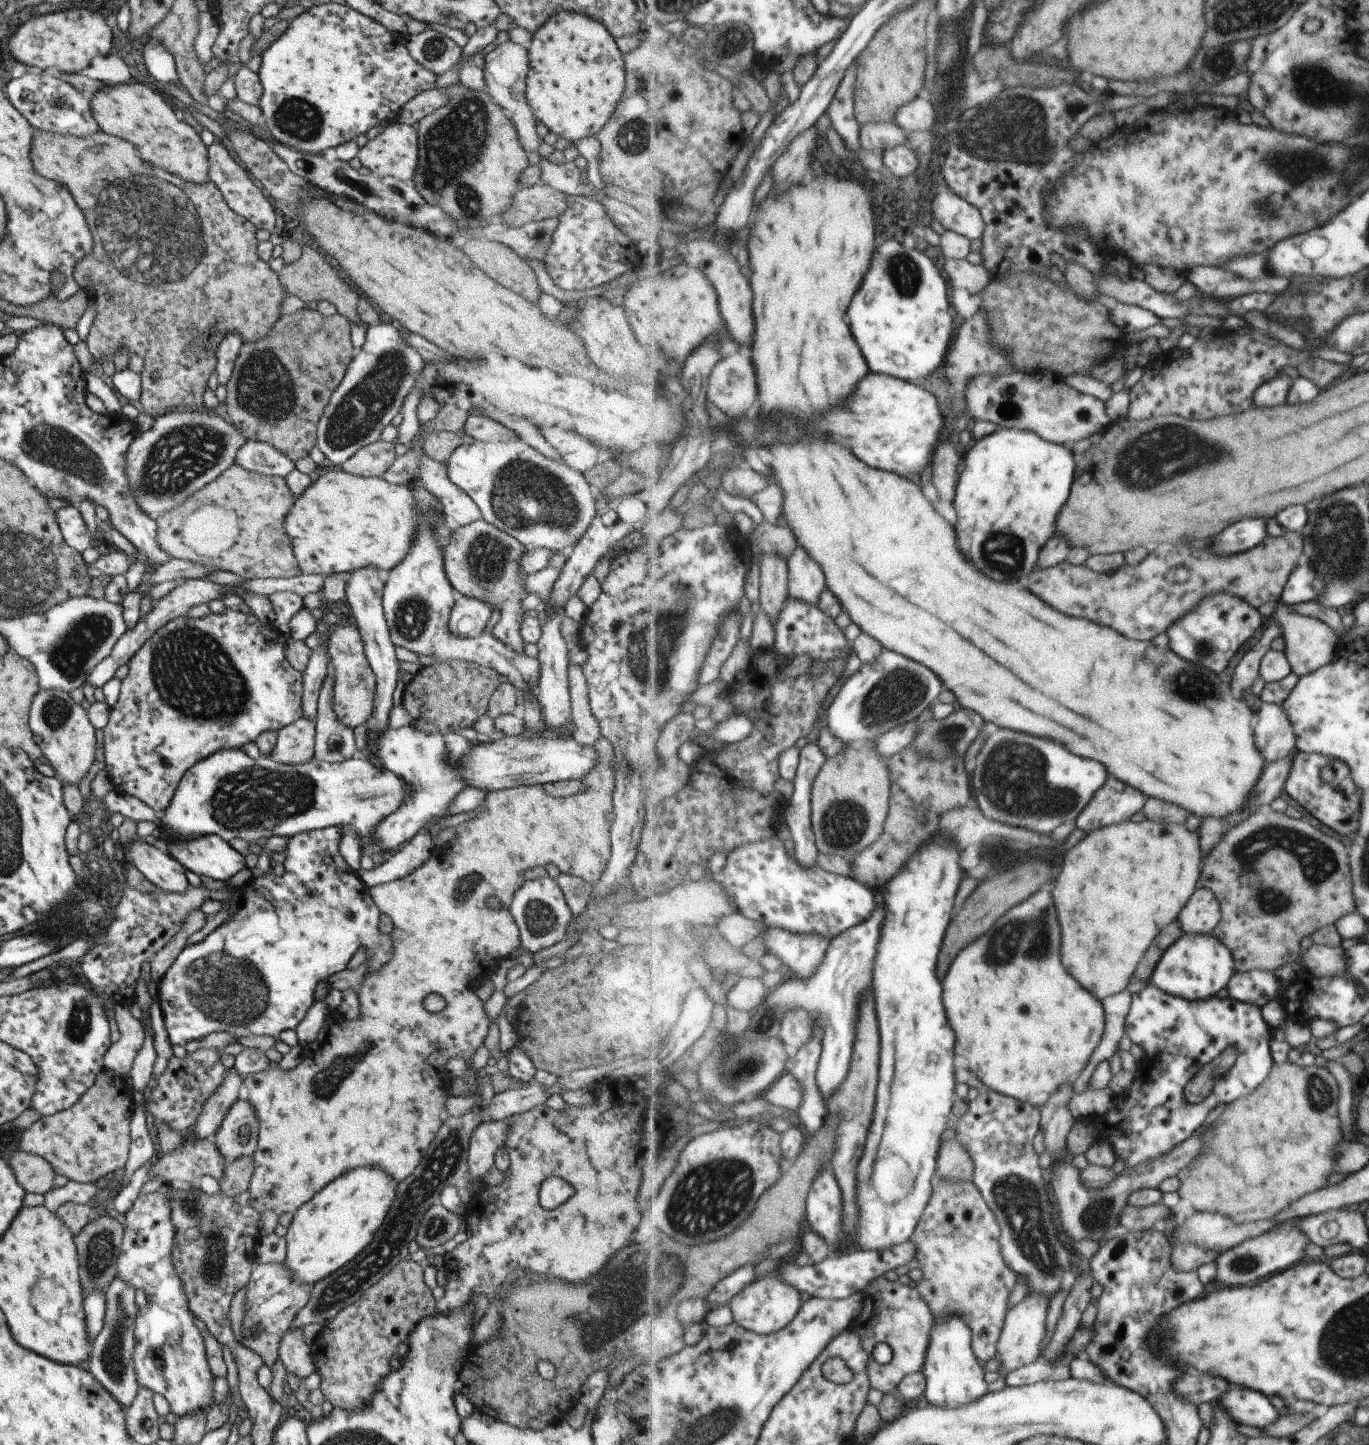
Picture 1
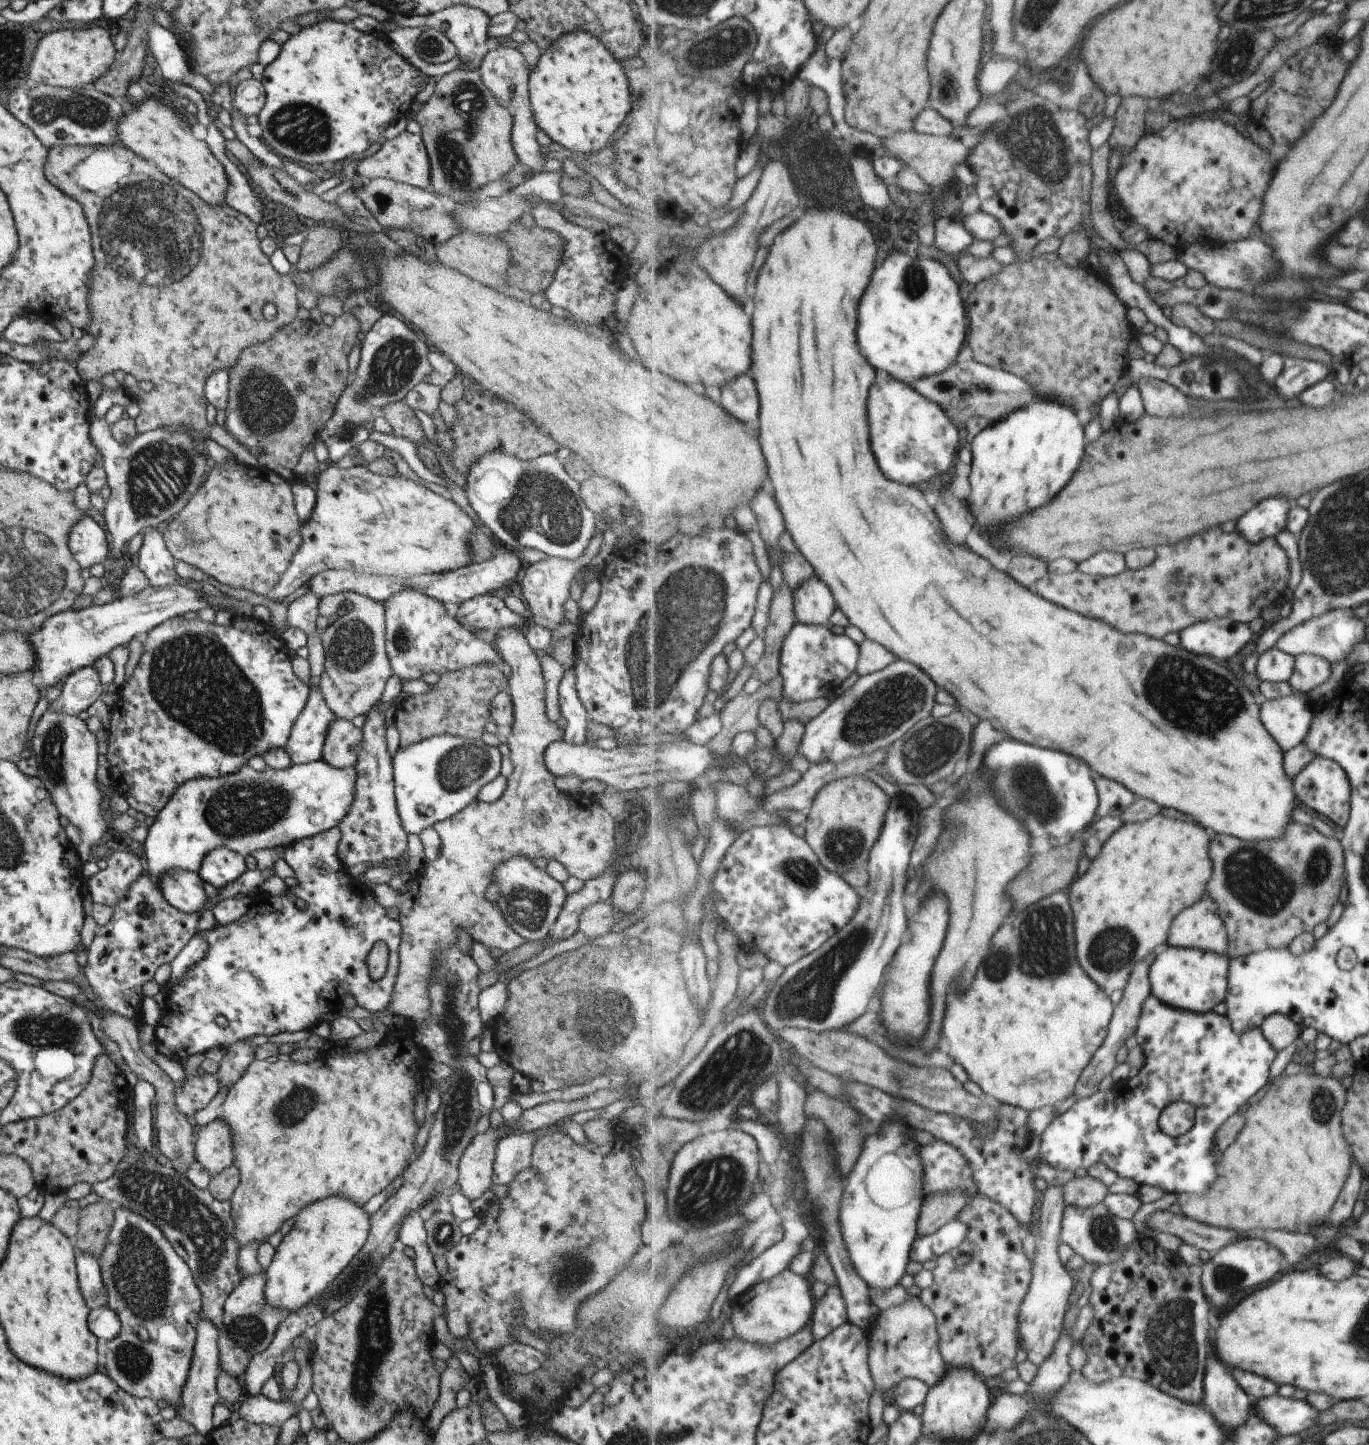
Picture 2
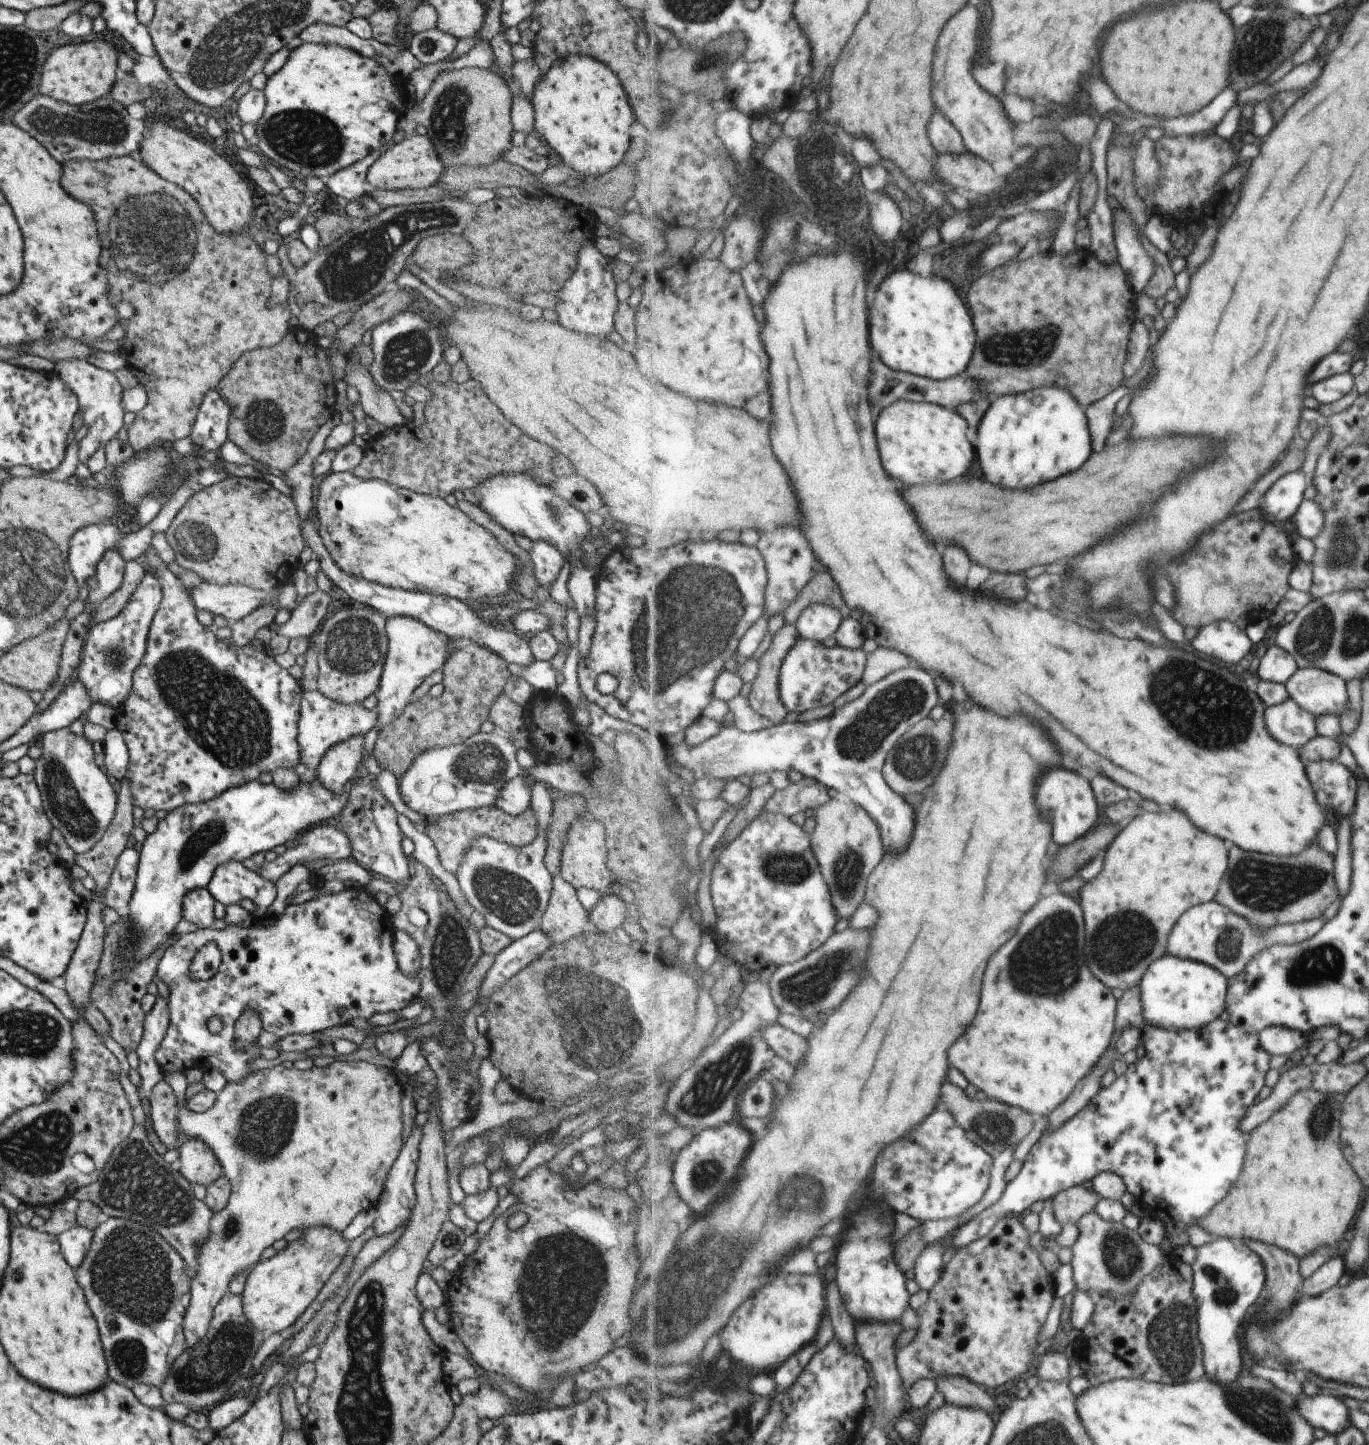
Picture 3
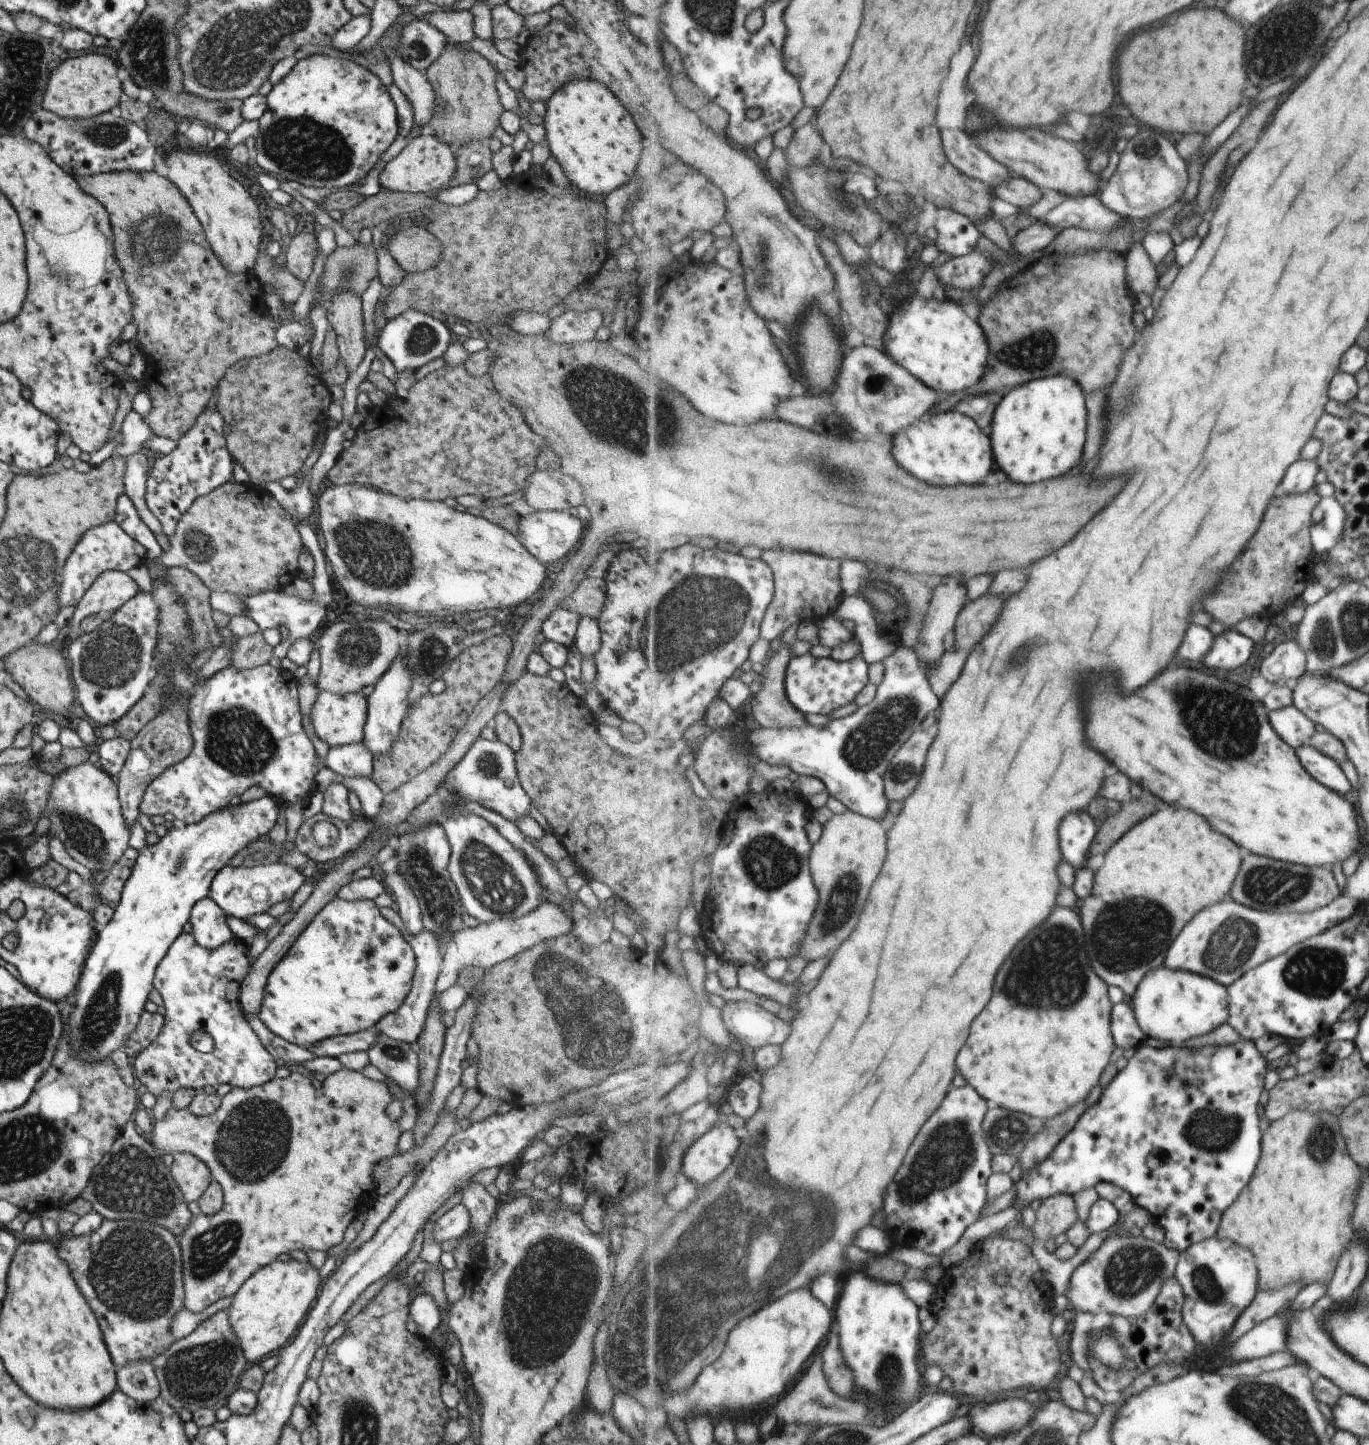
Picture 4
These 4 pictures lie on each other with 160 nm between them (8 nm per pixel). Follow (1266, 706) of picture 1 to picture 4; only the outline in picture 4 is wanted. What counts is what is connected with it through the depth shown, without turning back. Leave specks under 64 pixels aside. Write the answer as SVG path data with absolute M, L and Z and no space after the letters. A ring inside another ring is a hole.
M1294 705L1271 711L1270 722L1279 737L1295 750L1308 743L1315 732L1311 718Z

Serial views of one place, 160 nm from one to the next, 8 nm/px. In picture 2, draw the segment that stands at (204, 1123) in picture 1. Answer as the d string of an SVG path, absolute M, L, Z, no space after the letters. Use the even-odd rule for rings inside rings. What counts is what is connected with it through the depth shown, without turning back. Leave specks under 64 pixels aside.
M247 1039L235 1041L226 1049L226 1054L218 1062L215 1073L218 1090L230 1089L234 1082L245 1072L247 1065L254 1059L254 1047Z

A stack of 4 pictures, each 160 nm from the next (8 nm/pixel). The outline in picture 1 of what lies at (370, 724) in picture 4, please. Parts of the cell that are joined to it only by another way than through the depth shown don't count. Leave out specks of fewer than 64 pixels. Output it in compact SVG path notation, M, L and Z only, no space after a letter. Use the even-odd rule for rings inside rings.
M419 515L418 536L412 540L405 556L389 570L382 588L382 611L388 633L394 646L400 646L415 654L433 656L434 663L461 661L475 663L493 669L506 676L519 692L535 689L540 664L537 657L515 652L491 633L483 631L473 638L452 637L447 628L450 608L455 602L455 590L447 580L440 544L432 537L432 524ZM422 527L422 528L421 528Z

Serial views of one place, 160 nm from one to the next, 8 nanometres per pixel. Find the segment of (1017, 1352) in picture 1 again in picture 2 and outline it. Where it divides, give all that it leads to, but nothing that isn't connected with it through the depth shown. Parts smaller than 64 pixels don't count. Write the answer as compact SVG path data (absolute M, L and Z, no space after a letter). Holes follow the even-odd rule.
M1052 1184L1046 1187L1044 1199L1040 1207L1040 1228L1037 1236L1034 1276L1030 1284L1030 1292L1022 1302L1021 1313L1018 1316L1018 1333L1021 1335L1021 1349L1026 1351L1027 1360L1041 1366L1054 1351L1058 1336L1063 1330L1068 1313L1069 1298L1073 1292L1073 1280L1069 1271L1063 1268L1059 1258L1059 1244L1062 1220L1066 1207L1064 1186Z

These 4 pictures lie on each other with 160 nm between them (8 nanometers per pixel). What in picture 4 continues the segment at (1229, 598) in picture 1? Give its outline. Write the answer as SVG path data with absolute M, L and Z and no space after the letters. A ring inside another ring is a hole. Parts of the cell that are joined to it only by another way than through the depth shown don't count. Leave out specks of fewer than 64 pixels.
M1228 630L1225 634L1217 635L1211 652L1205 657L1209 668L1221 670L1236 670L1249 662L1253 656L1256 643L1243 636L1237 630Z

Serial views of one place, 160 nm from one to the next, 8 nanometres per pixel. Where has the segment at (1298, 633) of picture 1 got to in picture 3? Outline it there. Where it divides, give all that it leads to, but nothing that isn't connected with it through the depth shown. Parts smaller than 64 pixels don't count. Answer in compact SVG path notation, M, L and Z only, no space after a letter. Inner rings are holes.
M1298 668L1286 682L1290 697L1313 716L1329 712L1338 717L1345 710L1347 692L1345 681L1320 668Z

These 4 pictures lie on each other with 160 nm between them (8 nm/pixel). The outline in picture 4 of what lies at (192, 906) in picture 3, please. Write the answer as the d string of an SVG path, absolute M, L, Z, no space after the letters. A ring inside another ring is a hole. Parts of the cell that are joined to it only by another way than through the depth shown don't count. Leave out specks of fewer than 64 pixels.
M208 898L195 902L188 919L194 942L207 950L213 950L232 940L226 918L219 906Z

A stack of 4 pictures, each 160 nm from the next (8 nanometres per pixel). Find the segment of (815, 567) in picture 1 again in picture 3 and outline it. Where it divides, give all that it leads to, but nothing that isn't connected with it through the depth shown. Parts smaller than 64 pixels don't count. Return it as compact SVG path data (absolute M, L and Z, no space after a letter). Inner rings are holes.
M815 603L801 611L794 625L799 637L822 641L836 634L843 619L843 613L839 608L825 603Z

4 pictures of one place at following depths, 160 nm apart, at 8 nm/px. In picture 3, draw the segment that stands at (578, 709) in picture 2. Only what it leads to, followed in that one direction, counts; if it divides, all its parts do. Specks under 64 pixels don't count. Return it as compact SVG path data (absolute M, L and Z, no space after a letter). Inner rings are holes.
M535 781L530 786L529 808L538 814L539 830L525 846L513 846L487 835L472 839L460 867L454 875L469 909L477 910L487 925L515 940L540 926L548 898L552 891L552 876L543 865L544 828L550 820L552 793L549 783Z

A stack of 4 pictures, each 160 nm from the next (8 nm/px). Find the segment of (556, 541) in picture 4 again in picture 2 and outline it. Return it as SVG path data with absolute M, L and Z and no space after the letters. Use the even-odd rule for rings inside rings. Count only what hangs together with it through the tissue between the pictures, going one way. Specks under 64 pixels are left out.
M596 534L589 539L583 554L575 560L560 559L558 556L547 556L545 560L526 565L521 572L514 590L529 608L532 616L530 623L543 627L546 631L553 632L556 626L564 619L563 605L568 599L568 592L574 577L580 567L585 567L598 553L602 534Z

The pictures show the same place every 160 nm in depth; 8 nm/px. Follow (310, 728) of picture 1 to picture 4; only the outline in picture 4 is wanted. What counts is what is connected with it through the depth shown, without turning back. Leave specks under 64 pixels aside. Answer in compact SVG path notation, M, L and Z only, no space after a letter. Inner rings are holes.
M319 690L309 720L317 738L327 747L342 746L362 741L367 710L367 698L359 692L337 695Z

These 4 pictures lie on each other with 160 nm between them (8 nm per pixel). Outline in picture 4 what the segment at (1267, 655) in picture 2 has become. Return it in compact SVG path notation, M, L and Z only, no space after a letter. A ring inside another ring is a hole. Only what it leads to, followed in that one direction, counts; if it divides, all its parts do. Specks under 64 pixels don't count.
M1295 640L1276 643L1272 653L1260 666L1260 675L1274 684L1294 683L1306 673L1308 659L1306 648Z

